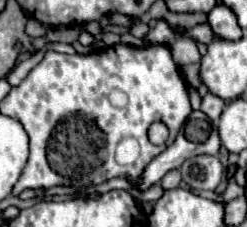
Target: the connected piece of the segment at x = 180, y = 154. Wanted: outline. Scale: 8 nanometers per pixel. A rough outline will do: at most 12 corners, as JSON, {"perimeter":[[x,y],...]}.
{"perimeter":[[211,126],[207,140],[195,142],[179,132],[135,182],[145,190],[187,158],[217,154],[221,140]]}

